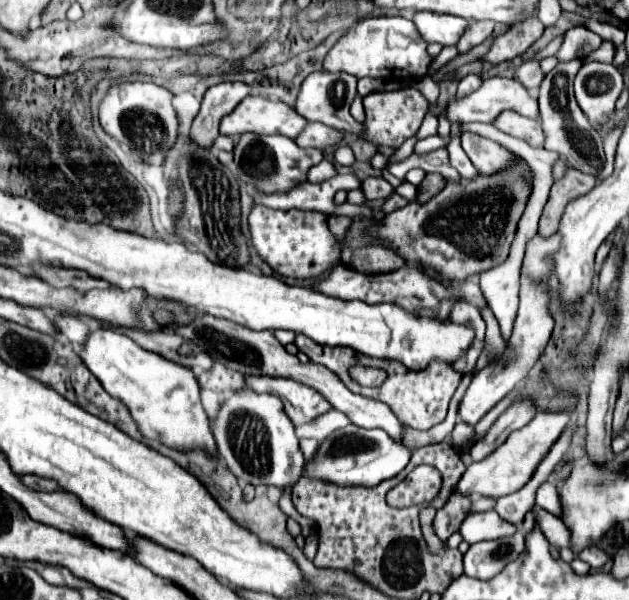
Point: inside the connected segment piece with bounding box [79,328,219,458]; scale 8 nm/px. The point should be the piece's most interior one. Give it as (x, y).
(163, 397)

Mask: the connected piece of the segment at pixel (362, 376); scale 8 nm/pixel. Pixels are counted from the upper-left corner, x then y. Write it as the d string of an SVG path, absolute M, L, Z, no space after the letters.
M367 366L351 368L351 378L361 386L379 386L381 382L385 382L385 374L387 372L379 368L367 368Z

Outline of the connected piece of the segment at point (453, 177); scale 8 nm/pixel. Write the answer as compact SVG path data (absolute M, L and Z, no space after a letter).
M439 148L439 150L433 150L433 152L423 154L423 156L411 154L407 160L403 160L399 164L391 164L389 172L397 178L403 178L407 174L407 170L411 170L411 168L423 168L425 172L437 172L449 182L459 180L459 172L449 164L447 148Z

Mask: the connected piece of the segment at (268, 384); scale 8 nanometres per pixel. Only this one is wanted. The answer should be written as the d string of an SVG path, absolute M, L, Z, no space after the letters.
M249 376L247 386L251 386L255 392L269 392L285 400L283 402L285 412L295 426L307 424L313 418L331 410L331 404L319 392L295 380L271 378L271 376Z

